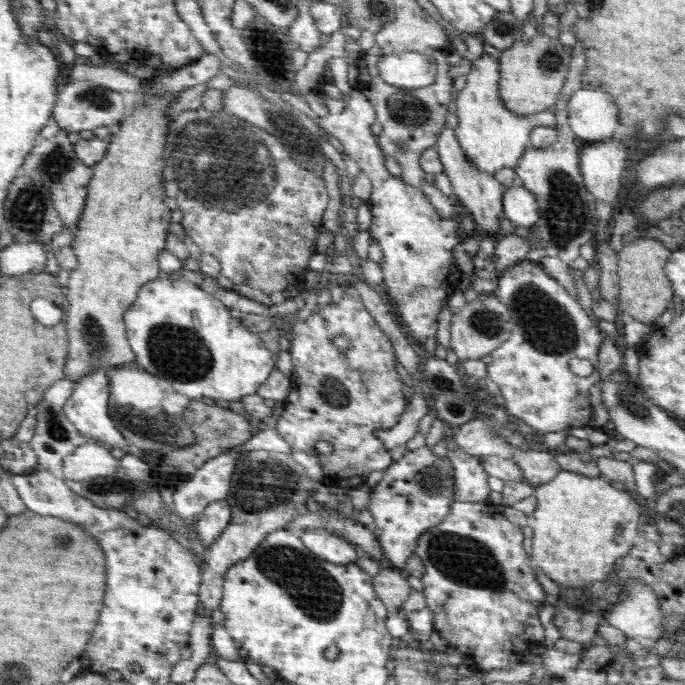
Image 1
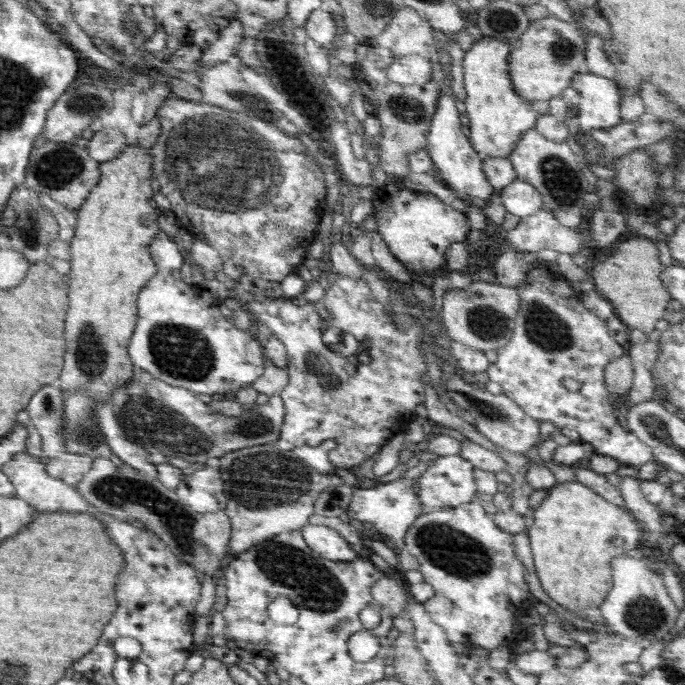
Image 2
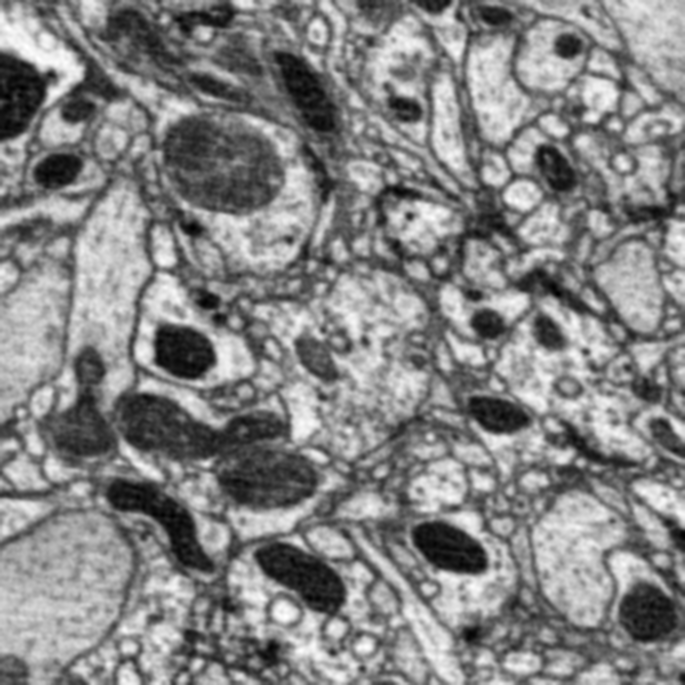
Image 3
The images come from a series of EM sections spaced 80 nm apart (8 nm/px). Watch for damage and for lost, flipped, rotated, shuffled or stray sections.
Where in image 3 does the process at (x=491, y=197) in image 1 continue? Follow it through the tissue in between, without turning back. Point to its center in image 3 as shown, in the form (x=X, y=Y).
(x=447, y=141)

